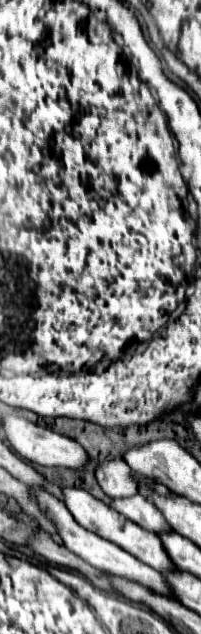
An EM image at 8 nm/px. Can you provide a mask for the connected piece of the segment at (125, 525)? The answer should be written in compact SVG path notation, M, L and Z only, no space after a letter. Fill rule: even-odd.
M62 488L62 496L64 496L66 508L70 510L70 514L74 516L74 520L76 520L82 528L98 534L100 538L106 538L106 540L118 544L122 550L130 552L132 556L136 556L136 558L142 560L144 564L150 564L152 568L158 568L158 572L166 572L168 568L174 568L174 564L170 562L168 554L164 552L158 536L154 536L154 532L148 532L148 530L140 528L138 524L134 524L134 522L128 520L126 516L118 514L116 510L112 510L112 508L106 506L104 502L96 500L96 498L94 498L92 494L88 494L86 490L80 490L80 488Z

